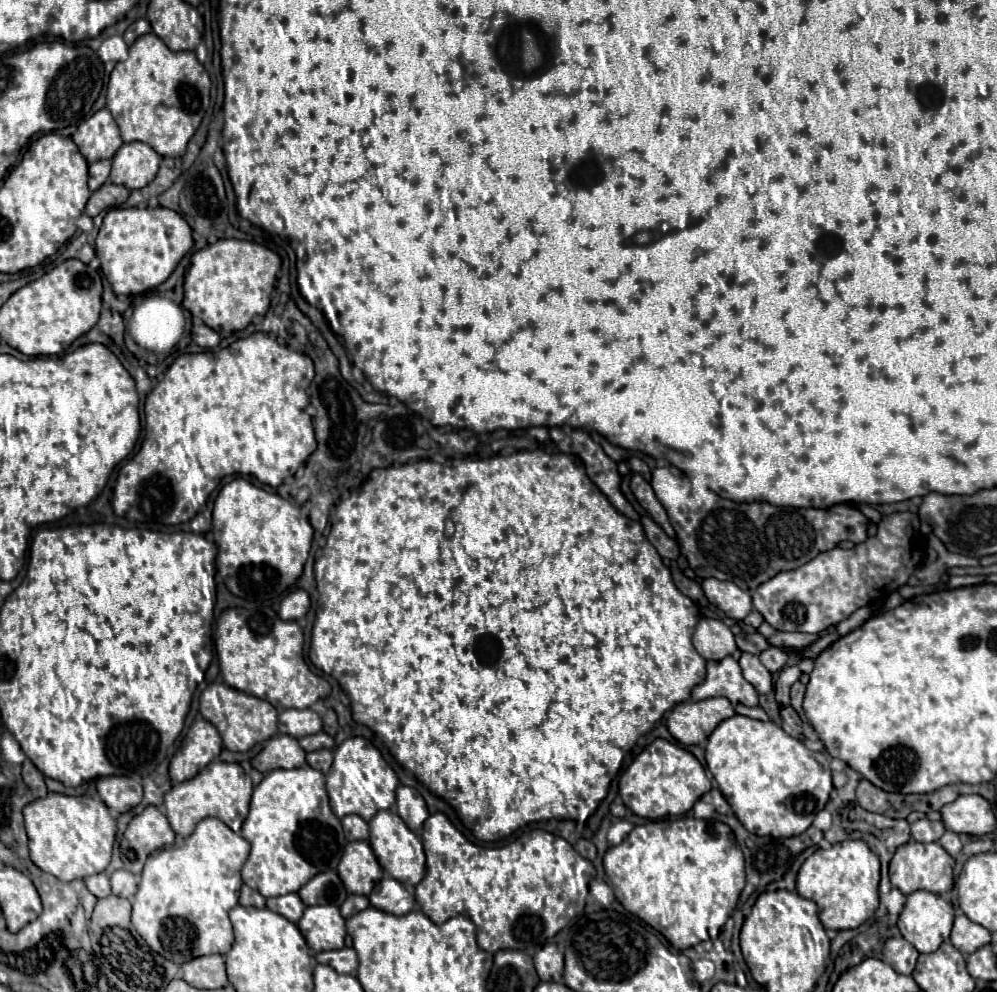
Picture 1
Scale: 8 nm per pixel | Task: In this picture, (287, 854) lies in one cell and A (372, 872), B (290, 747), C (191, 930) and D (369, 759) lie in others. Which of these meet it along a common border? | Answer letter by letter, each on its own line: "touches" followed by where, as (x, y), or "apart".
A: touches (341, 855)
B: touches (284, 768)
C: touches (246, 858)
D: touches (329, 799)

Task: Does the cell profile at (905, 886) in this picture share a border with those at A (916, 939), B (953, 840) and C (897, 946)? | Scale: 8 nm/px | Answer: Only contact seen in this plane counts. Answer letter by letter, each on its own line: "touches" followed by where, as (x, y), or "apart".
A: touches (926, 891)
B: touches (946, 850)
C: apart

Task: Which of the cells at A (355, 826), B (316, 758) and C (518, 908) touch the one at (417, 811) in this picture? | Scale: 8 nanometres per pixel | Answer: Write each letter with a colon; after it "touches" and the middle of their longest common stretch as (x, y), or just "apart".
A: apart
B: apart
C: touches (423, 824)

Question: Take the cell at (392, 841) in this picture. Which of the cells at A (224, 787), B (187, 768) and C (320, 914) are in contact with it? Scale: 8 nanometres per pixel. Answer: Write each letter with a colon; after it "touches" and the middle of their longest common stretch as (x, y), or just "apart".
A: apart
B: apart
C: apart

